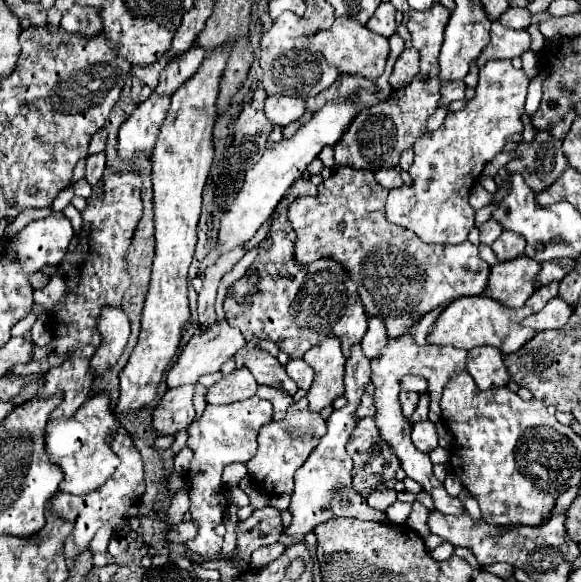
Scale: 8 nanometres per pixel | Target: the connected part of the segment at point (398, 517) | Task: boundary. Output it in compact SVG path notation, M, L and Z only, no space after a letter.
M396 500L392 506L388 506L386 514L388 514L388 520L392 524L404 524L406 518L410 516L410 510L412 510L412 504L406 504L406 502Z

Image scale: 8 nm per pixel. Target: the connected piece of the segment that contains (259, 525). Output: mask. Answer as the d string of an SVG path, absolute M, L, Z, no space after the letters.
M266 506L254 510L254 514L248 520L238 522L236 526L238 552L232 556L232 560L250 562L250 554L260 546L270 546L272 542L278 542L282 530L284 528L280 522L280 512L276 508Z

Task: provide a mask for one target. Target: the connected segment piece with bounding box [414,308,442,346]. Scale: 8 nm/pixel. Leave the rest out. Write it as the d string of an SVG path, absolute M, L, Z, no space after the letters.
M442 308L432 310L430 314L426 314L426 316L416 324L416 328L414 328L414 342L416 342L418 346L424 346L424 344L426 344L426 336L428 336L430 328L434 326L434 322L436 322L436 318L438 318L440 312L442 312Z

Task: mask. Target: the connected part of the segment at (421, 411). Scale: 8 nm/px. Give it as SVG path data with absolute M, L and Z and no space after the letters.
M422 394L420 396L420 402L418 402L418 408L414 410L414 414L412 414L412 418L410 418L410 422L414 424L414 422L418 422L418 420L426 420L428 418L428 396L426 394Z

